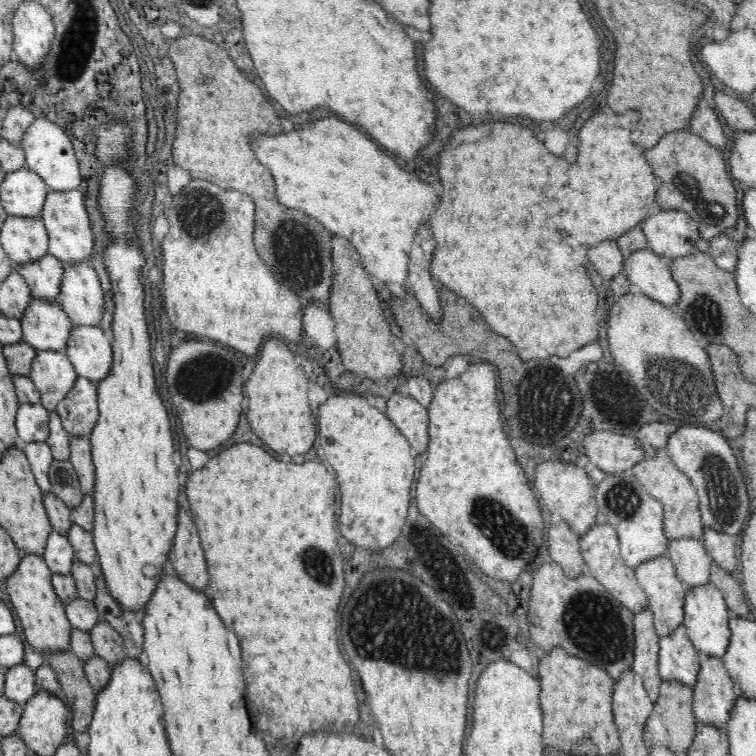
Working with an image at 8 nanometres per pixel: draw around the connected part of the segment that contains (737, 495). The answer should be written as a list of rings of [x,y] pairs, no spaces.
[[[698,424],[683,425],[668,438],[666,449],[674,464],[688,476],[696,489],[703,524],[724,534],[740,534],[752,512],[752,500],[747,494],[738,460],[721,431]]]

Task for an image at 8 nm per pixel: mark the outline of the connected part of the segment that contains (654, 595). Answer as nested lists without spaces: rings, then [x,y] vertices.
[[[666,554],[642,562],[640,566],[636,566],[634,572],[638,584],[646,593],[648,608],[653,614],[654,626],[658,636],[670,636],[678,626],[682,625],[682,620],[684,620],[683,608],[687,592],[686,584],[678,578],[673,562]]]

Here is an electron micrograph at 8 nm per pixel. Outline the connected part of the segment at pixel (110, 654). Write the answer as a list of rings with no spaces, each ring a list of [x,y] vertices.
[[[105,620],[96,621],[89,630],[95,654],[108,661],[111,666],[122,663],[127,656],[125,644],[120,633],[110,626]]]

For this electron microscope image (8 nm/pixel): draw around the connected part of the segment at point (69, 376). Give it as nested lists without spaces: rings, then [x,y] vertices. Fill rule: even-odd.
[[[40,350],[32,362],[29,377],[38,388],[40,403],[52,412],[73,388],[78,375],[65,352]]]

